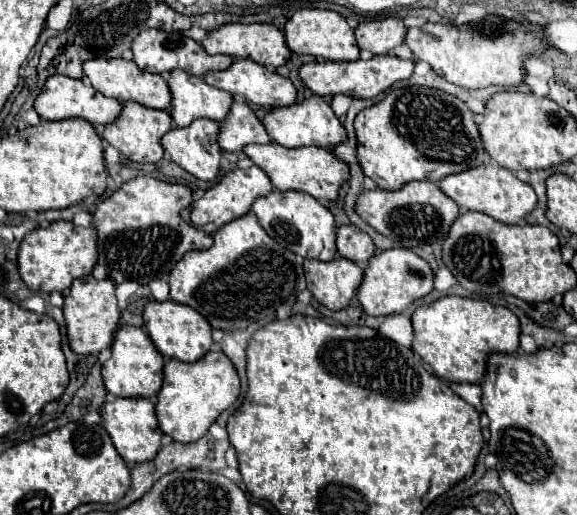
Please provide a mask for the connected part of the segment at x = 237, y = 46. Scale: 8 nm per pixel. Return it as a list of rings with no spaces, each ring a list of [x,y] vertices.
[[[227,23],[221,25],[219,29],[211,31],[209,37],[205,41],[201,41],[201,45],[205,47],[205,51],[209,55],[231,55],[235,59],[253,59],[265,67],[281,67],[287,63],[287,59],[291,57],[291,49],[285,43],[283,31],[271,23],[253,23],[253,25],[239,25],[239,23]]]

